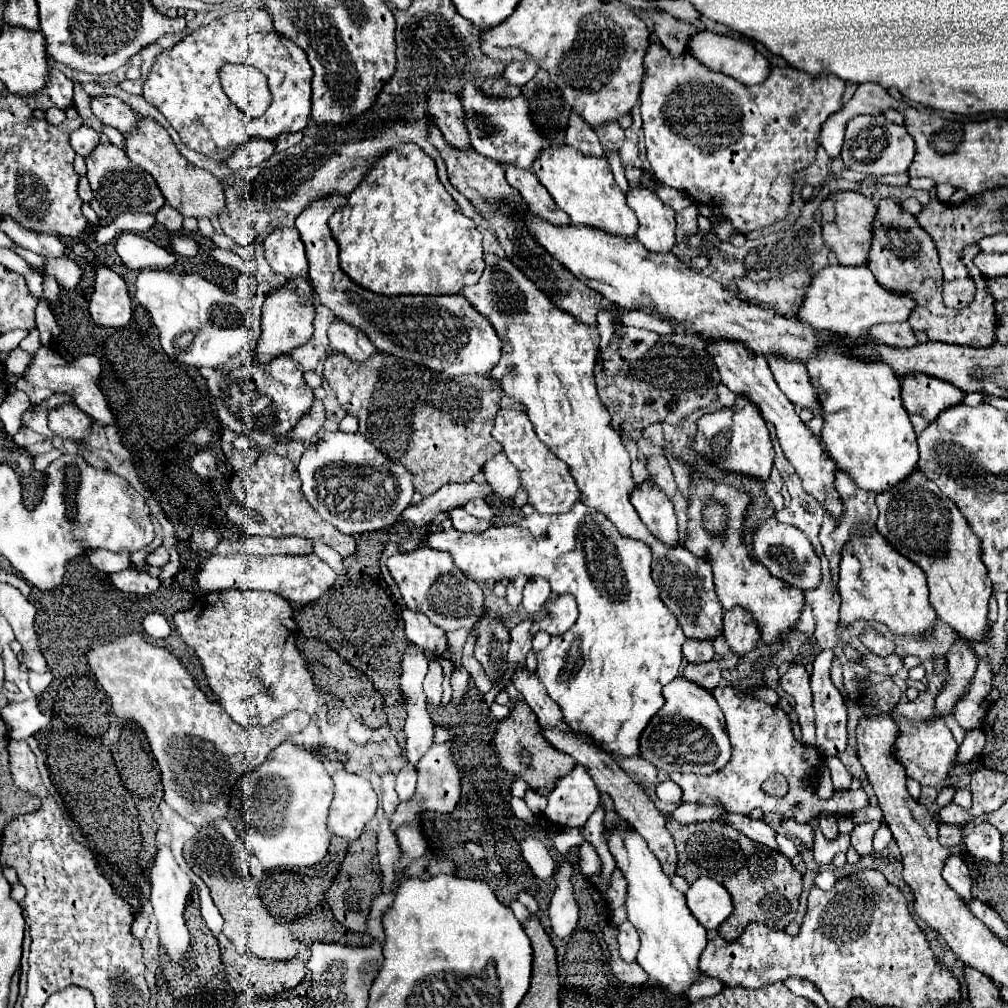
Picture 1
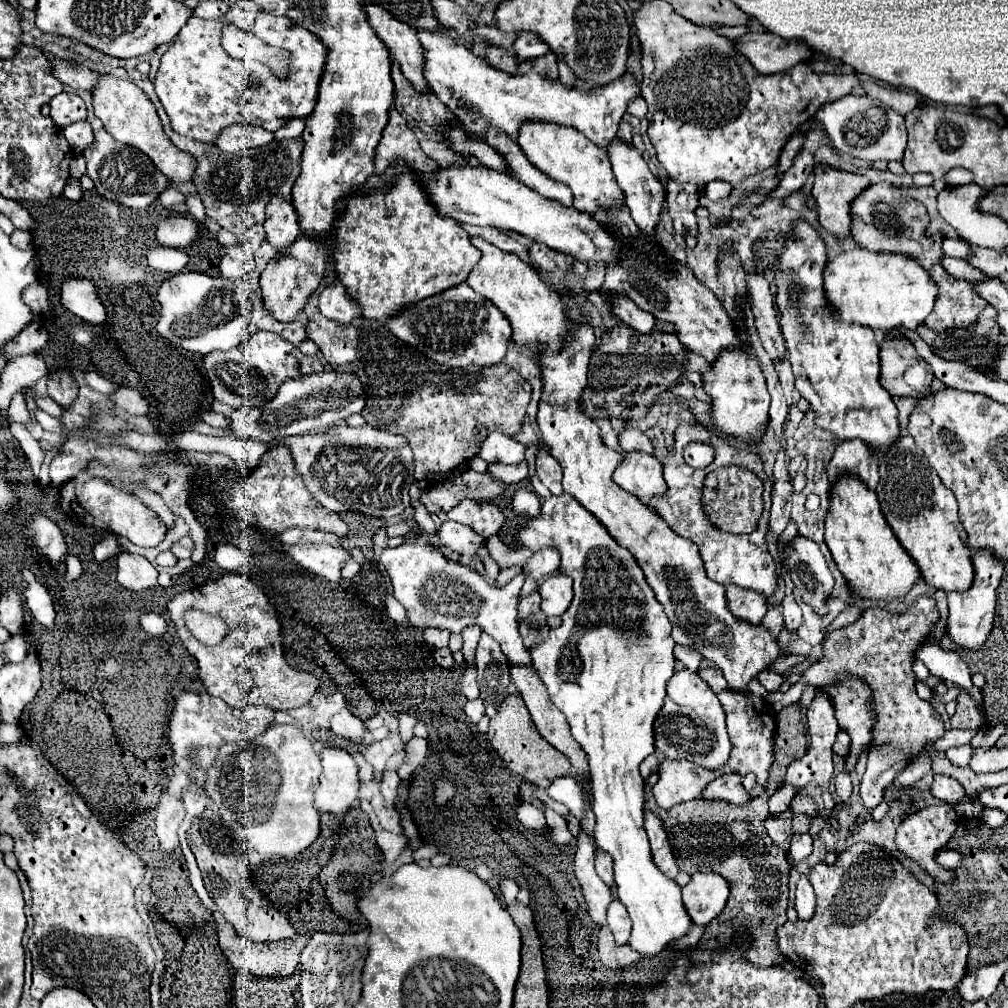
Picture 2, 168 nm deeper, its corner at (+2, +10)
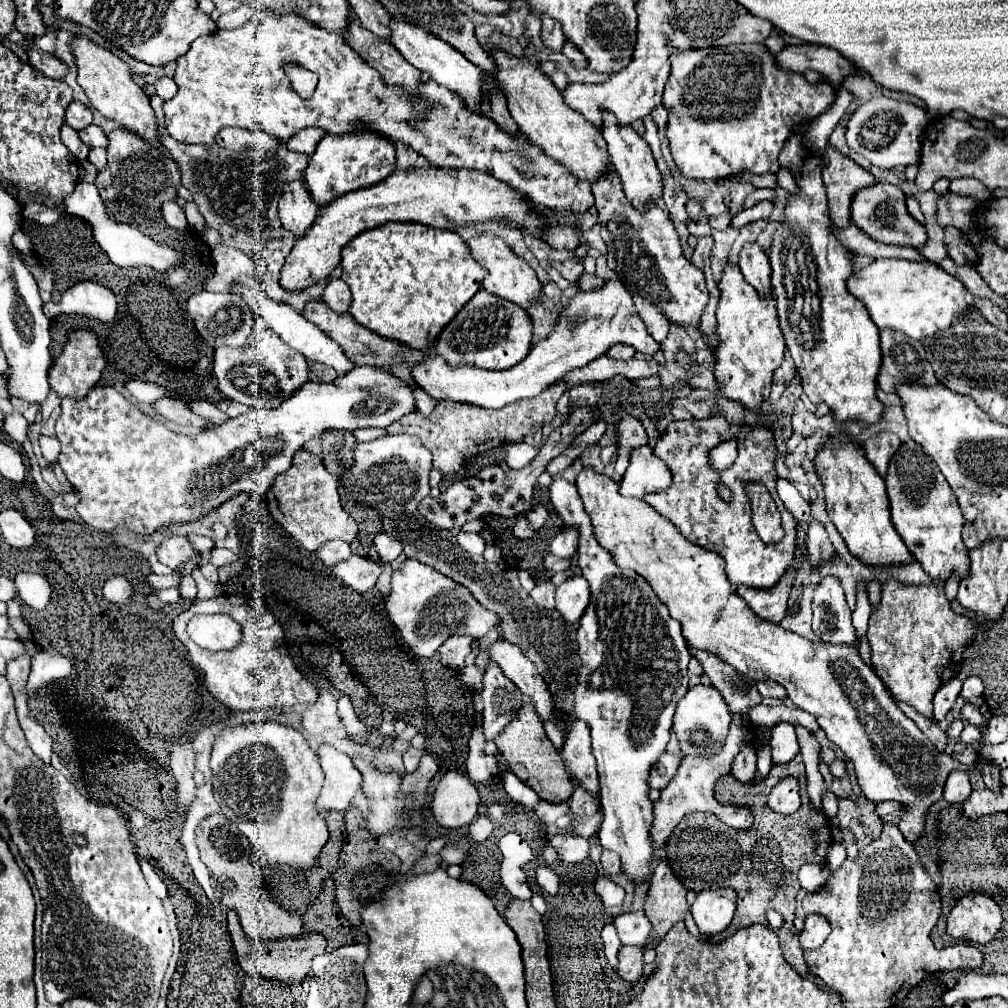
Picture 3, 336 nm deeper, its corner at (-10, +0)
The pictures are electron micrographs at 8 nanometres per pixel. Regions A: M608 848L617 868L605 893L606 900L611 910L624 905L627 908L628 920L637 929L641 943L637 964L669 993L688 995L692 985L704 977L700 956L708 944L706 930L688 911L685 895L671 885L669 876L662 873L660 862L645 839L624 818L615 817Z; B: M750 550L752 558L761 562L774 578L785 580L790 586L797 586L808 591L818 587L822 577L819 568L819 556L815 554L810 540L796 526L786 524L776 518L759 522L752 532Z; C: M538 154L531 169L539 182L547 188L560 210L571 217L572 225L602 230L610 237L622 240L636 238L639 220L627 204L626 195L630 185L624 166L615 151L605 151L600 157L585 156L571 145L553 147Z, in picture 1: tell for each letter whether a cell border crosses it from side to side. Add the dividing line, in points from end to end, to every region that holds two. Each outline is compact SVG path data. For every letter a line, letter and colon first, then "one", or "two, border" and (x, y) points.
A: two, border (617, 868), (627, 881), (624, 904)
B: one
C: two, border (605, 155), (612, 176), (617, 186), (625, 195)

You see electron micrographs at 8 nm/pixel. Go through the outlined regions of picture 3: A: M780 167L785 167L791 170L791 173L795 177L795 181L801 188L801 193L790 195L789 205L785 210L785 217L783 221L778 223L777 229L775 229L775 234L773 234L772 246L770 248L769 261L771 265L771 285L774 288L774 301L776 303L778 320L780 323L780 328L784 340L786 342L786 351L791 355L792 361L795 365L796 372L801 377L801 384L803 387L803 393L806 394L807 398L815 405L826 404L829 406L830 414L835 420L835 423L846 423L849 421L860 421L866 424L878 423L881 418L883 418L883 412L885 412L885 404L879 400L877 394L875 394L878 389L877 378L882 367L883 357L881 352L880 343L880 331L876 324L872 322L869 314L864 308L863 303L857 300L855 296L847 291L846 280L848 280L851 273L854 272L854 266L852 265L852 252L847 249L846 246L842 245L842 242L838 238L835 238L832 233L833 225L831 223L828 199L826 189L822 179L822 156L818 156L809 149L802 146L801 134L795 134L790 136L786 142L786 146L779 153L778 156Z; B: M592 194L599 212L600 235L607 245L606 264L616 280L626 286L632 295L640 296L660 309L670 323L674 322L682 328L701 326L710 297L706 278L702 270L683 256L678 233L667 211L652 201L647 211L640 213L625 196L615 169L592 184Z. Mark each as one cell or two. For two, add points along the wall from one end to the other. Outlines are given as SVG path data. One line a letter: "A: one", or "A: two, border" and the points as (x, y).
A: one
B: one

